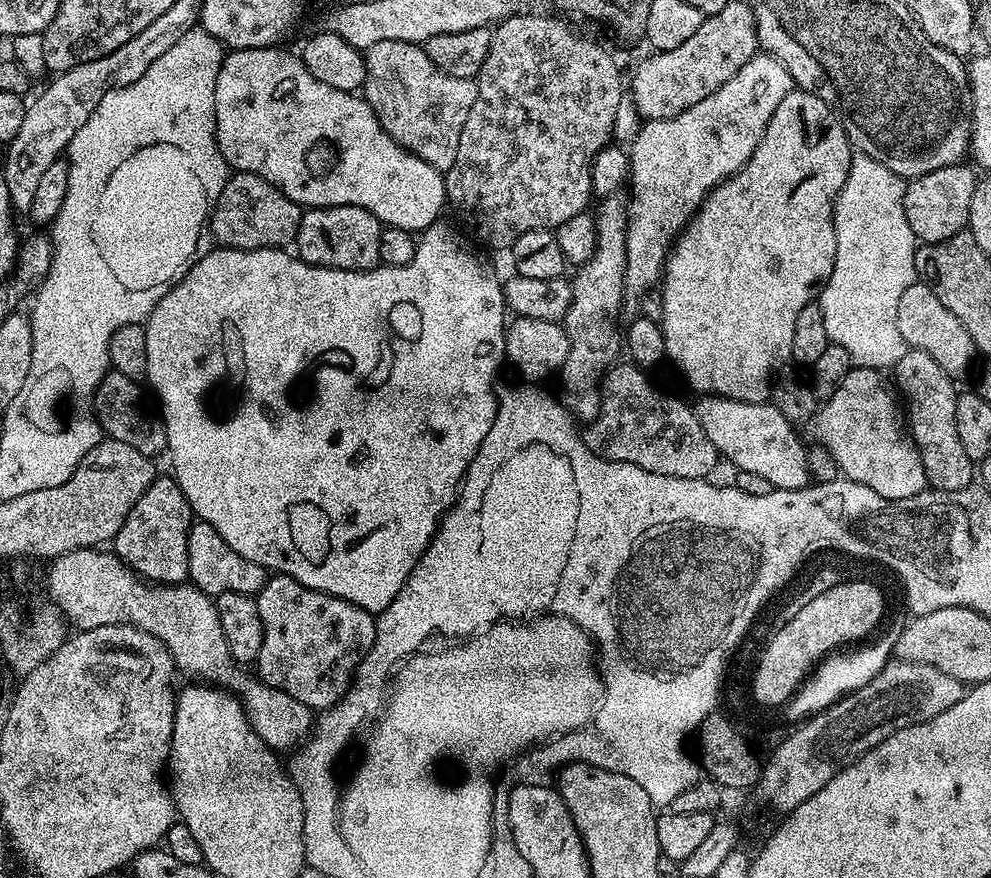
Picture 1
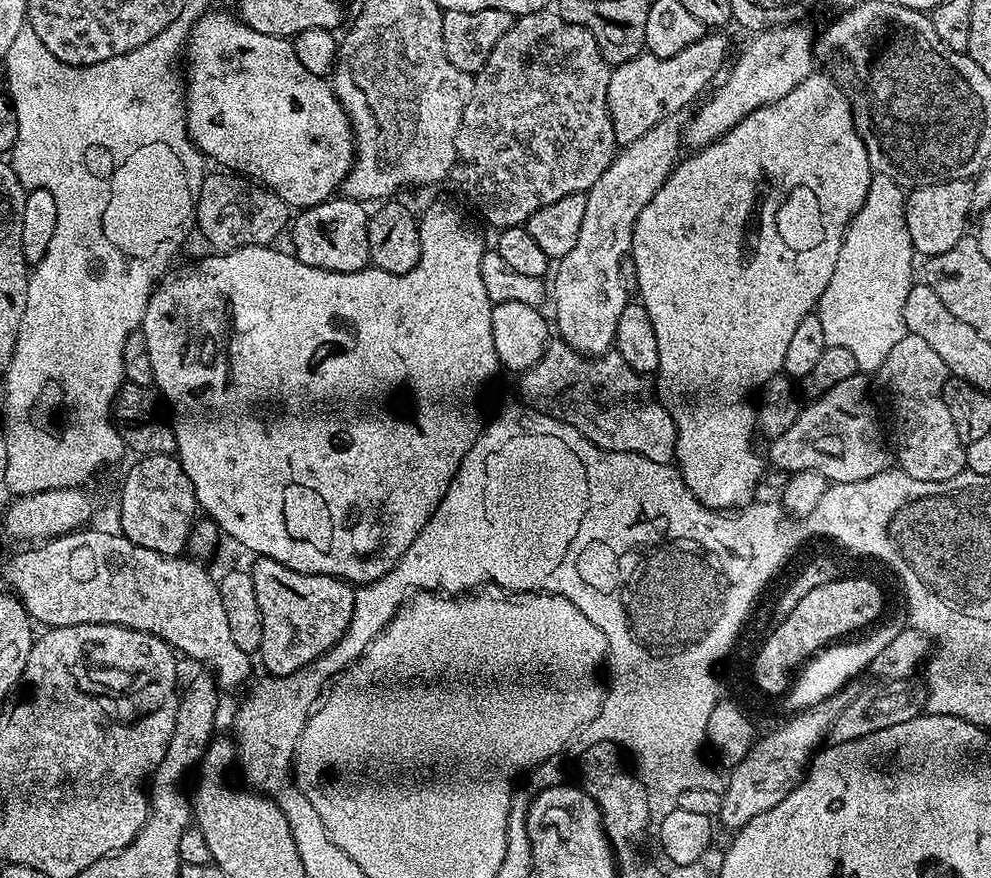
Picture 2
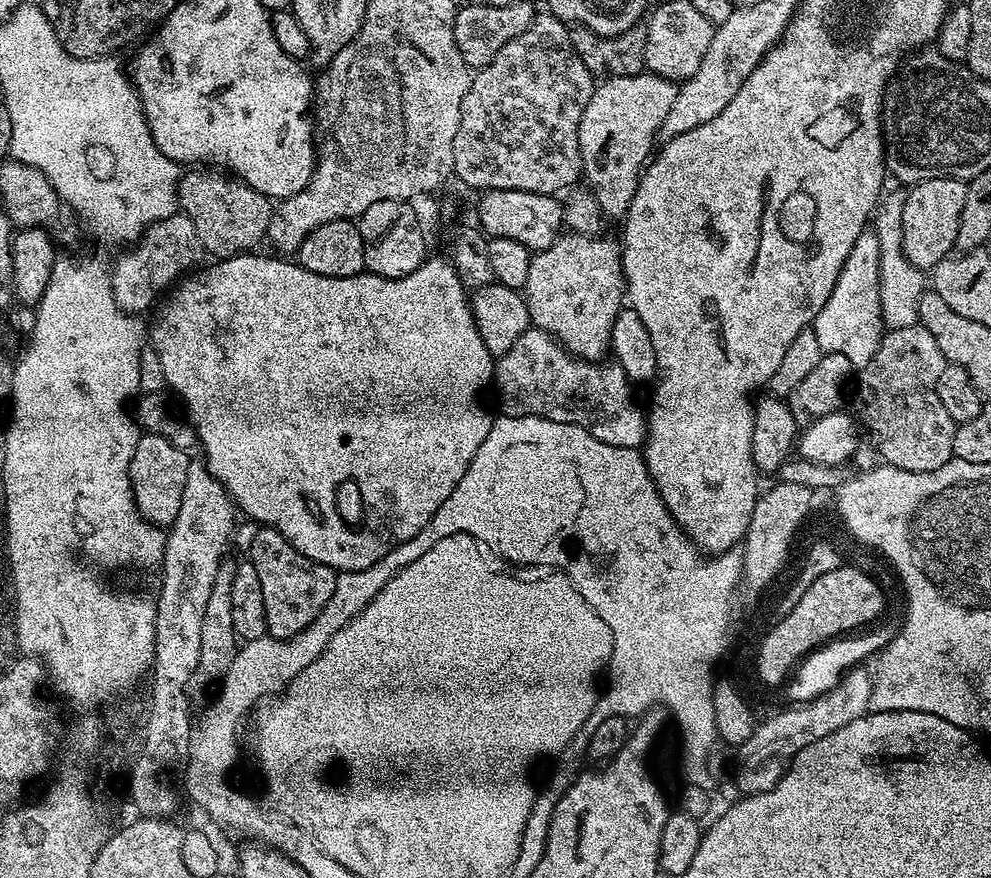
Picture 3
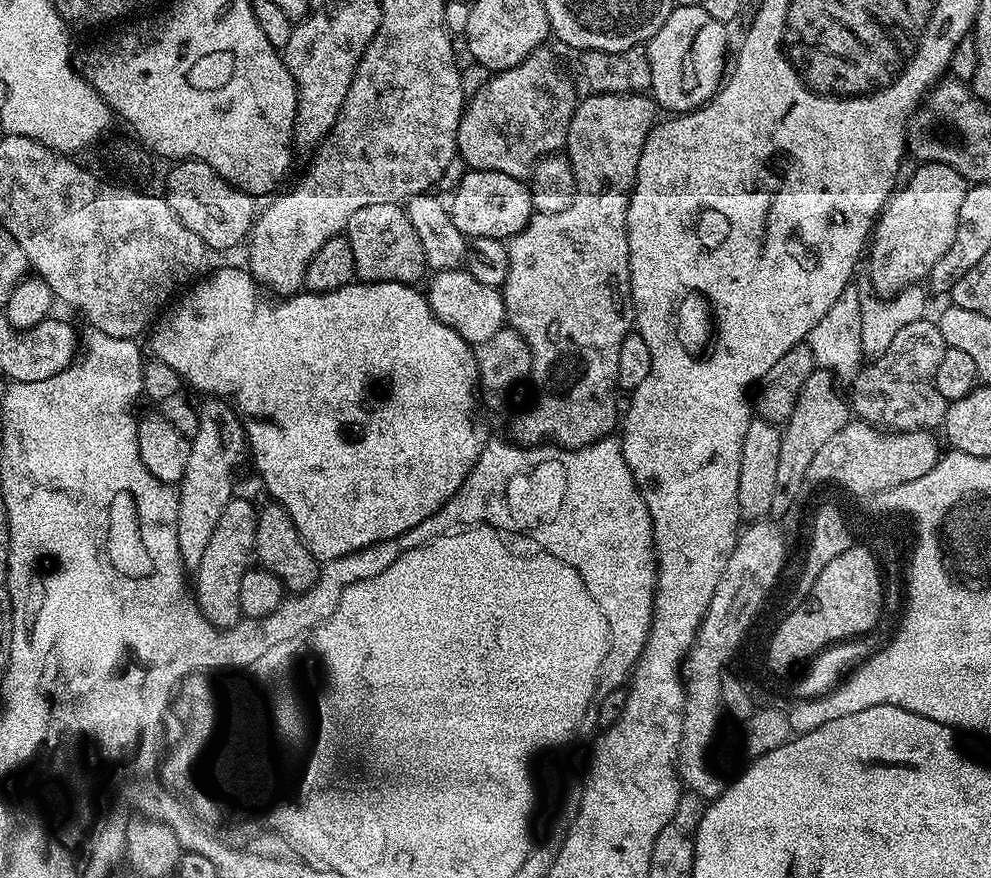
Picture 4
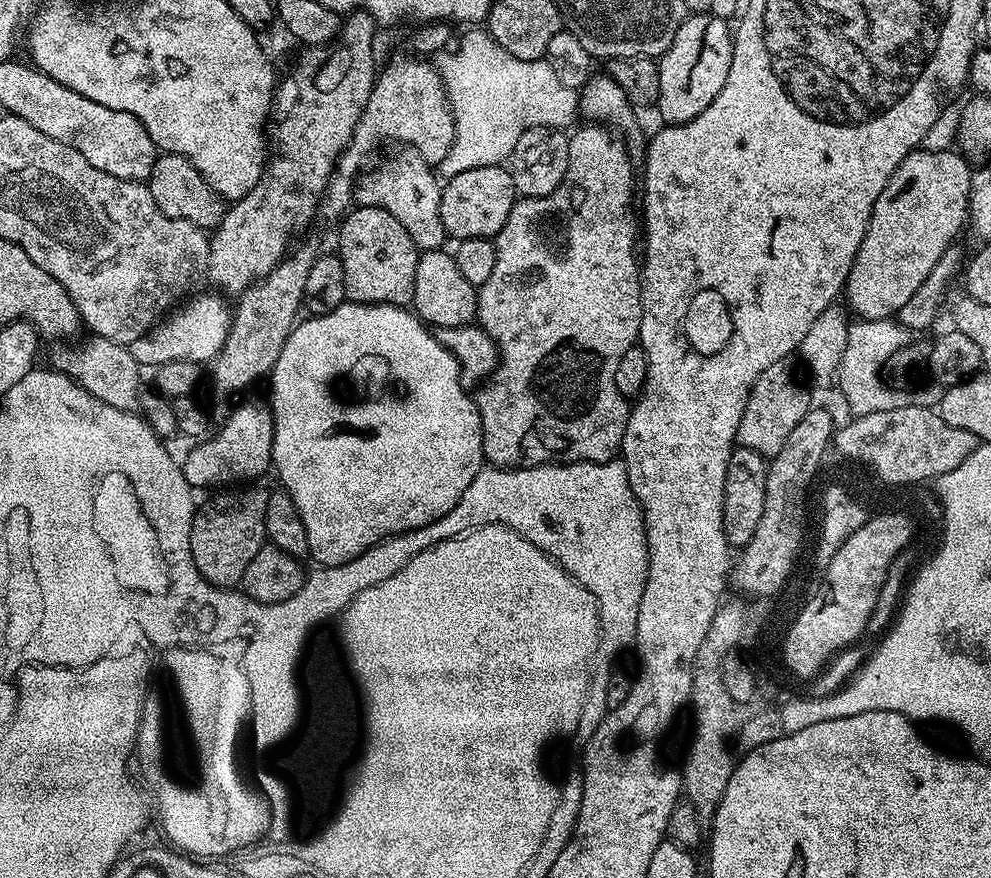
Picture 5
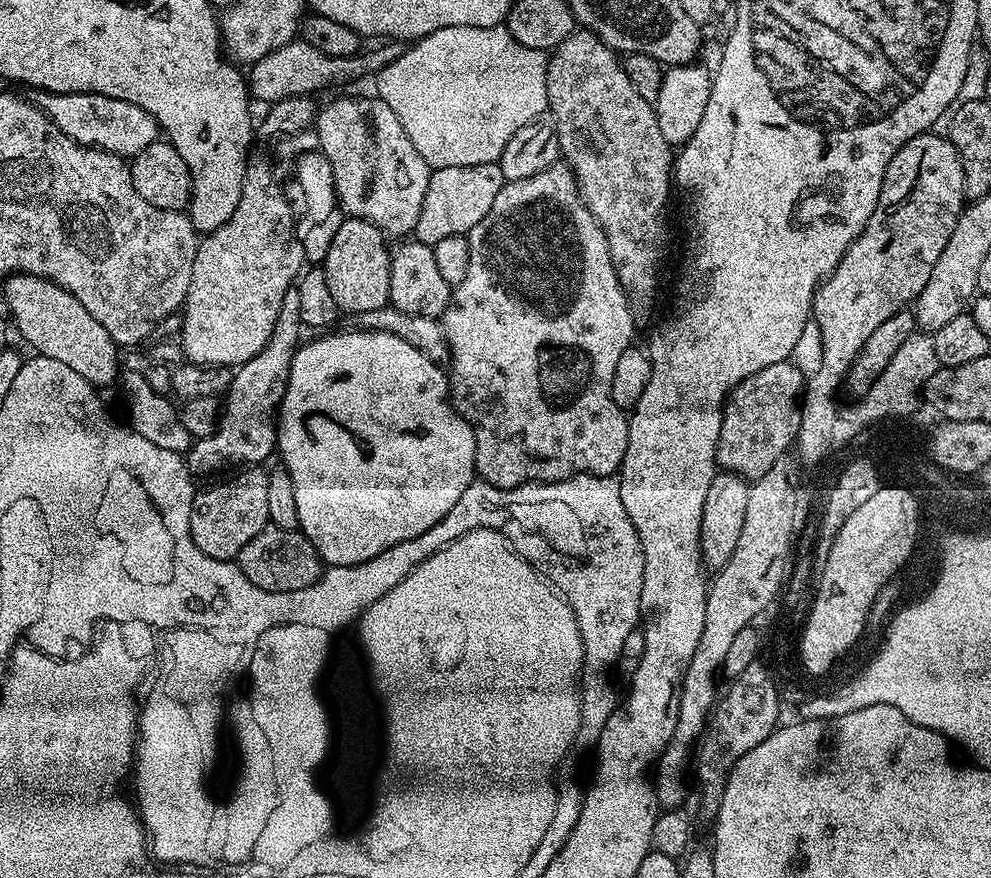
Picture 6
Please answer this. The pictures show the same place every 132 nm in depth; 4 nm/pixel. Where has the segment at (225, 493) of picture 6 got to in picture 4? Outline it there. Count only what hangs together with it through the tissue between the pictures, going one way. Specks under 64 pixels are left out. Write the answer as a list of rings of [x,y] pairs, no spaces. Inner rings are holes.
[[[229,500],[226,510],[222,510],[222,518],[218,518],[218,526],[214,526],[214,534],[210,534],[210,542],[207,543],[198,566],[194,569],[194,599],[201,614],[216,628],[232,628],[242,619],[238,593],[242,586],[242,574],[249,568],[254,556],[257,511],[257,505],[252,505],[248,500]]]

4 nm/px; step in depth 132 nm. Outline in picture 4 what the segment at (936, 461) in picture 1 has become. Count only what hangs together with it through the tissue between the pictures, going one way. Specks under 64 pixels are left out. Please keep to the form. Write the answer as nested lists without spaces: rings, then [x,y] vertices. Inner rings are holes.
[[[922,317],[902,326],[885,352],[867,363],[853,380],[853,413],[865,423],[889,431],[929,431],[941,427],[949,401],[939,393],[936,378],[946,348],[937,321]]]

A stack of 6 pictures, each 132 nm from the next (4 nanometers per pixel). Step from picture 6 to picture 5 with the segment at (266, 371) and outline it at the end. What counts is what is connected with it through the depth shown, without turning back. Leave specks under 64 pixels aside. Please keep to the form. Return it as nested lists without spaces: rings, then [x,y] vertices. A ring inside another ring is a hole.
[[[241,399],[236,409],[228,416],[228,421],[220,428],[220,433],[209,435],[201,439],[197,448],[188,452],[188,457],[183,457],[182,467],[186,482],[193,490],[208,488],[211,484],[224,484],[220,486],[240,486],[245,482],[256,482],[264,471],[272,468],[272,447],[274,446],[274,422],[272,409],[267,403],[259,404],[256,400]]]

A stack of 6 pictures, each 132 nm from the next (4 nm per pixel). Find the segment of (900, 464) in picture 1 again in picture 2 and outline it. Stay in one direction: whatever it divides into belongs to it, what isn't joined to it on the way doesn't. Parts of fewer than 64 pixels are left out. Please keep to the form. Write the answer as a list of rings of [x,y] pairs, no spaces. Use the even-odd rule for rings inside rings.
[[[857,372],[807,403],[790,430],[769,443],[769,465],[789,474],[820,473],[829,483],[835,484],[869,480],[874,474],[885,471],[890,456],[886,454],[880,420],[870,398],[867,380],[863,373]]]

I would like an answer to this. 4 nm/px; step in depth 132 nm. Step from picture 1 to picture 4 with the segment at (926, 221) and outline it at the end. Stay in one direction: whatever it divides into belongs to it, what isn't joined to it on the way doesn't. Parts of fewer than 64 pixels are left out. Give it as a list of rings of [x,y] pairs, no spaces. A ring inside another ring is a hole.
[[[921,163],[914,178],[892,193],[870,238],[868,275],[876,295],[898,295],[912,285],[927,281],[930,270],[934,270],[934,262],[938,262],[954,242],[958,209],[969,187],[969,181],[950,166]]]

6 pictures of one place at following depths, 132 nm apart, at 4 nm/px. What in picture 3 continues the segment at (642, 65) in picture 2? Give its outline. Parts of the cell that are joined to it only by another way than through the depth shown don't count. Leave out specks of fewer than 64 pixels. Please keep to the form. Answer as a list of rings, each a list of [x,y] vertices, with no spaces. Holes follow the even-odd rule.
[[[653,72],[633,76],[609,76],[592,89],[590,102],[582,110],[578,146],[582,154],[582,176],[605,217],[623,217],[638,190],[642,169],[654,152],[652,139],[660,134],[662,122],[674,103],[677,85]]]

